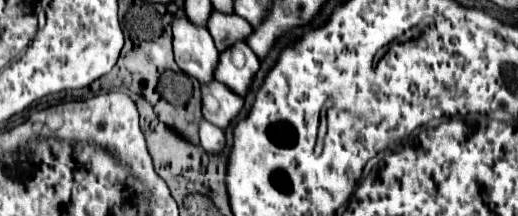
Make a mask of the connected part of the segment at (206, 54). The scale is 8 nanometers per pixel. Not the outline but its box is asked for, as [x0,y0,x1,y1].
[174,18,218,84]

